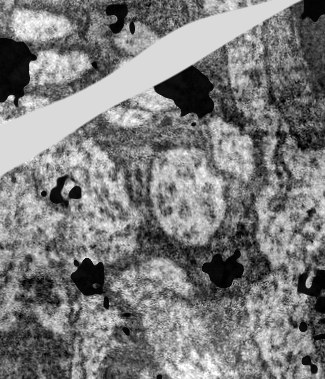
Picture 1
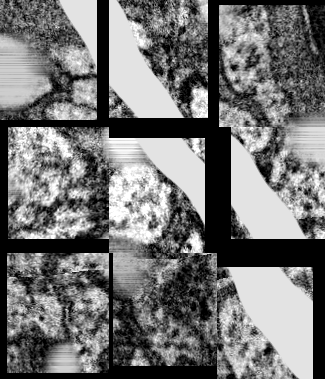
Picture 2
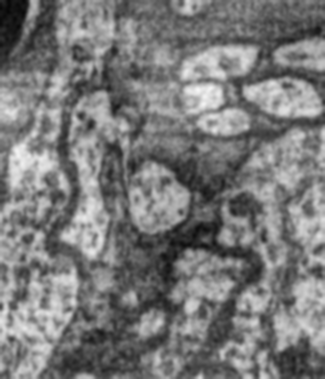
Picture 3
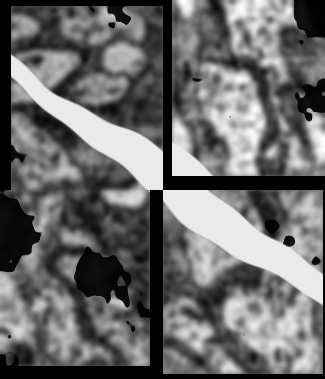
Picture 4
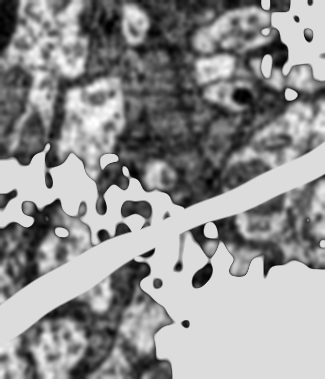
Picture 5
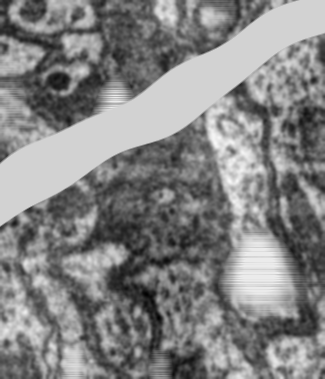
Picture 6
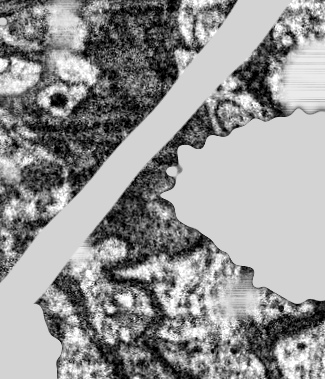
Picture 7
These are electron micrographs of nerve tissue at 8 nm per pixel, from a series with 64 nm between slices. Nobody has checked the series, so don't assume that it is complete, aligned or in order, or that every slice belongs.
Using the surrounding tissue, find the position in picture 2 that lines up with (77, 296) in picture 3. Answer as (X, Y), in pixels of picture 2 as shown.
(225, 340)

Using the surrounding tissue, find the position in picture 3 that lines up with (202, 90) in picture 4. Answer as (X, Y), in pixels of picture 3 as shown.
(126, 139)

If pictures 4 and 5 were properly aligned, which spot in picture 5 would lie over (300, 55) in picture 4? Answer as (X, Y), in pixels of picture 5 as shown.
(21, 80)

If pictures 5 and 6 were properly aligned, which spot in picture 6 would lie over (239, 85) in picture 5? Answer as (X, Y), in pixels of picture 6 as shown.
(65, 68)

